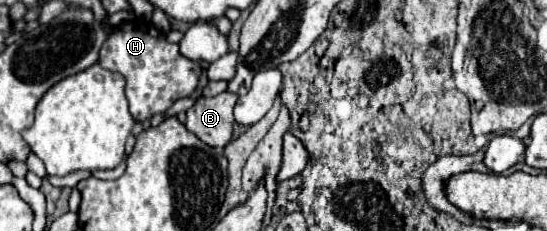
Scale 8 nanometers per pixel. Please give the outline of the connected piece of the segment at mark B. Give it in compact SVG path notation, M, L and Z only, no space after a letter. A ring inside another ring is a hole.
M223 92L213 98L197 98L187 110L187 130L207 146L227 146L233 134L233 106L237 94Z

